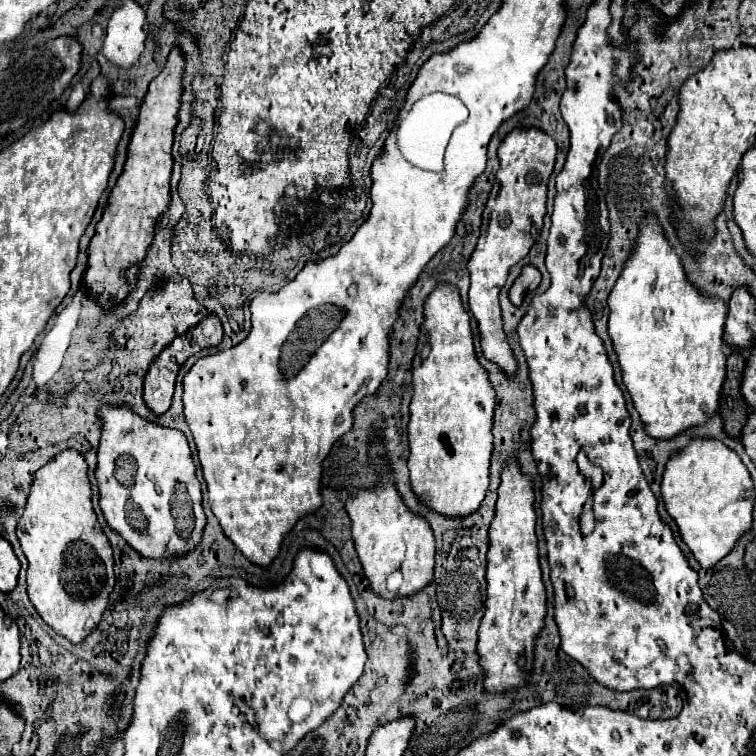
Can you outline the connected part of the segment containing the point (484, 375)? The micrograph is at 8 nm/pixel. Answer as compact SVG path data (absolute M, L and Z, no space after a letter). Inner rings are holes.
M438 282L424 304L424 328L430 332L432 352L428 358L414 358L412 376L412 402L408 422L410 442L410 482L412 490L436 512L444 516L472 514L488 490L490 478L490 454L492 454L492 416L496 404L496 392L490 384L488 372L480 366L474 354L474 334L470 328L470 316L462 306L458 288L448 282Z

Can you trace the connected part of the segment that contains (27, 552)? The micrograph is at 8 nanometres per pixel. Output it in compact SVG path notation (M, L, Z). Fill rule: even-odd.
M64 450L44 464L30 486L30 494L24 506L24 514L18 522L16 534L24 556L28 558L28 598L38 610L40 618L56 632L66 636L72 644L80 644L100 622L108 594L114 588L114 558L110 542L94 514L90 500L90 482L86 476L84 456L76 450Z

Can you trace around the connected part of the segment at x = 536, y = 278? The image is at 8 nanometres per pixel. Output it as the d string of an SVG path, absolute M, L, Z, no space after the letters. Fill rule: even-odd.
M524 266L520 276L514 280L514 284L510 288L510 300L512 300L512 304L520 306L524 296L528 292L534 292L538 288L538 284L540 284L540 272L538 272L538 268Z

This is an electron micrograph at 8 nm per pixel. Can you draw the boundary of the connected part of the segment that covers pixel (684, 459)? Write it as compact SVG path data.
M692 438L666 462L662 498L686 546L702 568L724 558L752 524L754 486L738 454L716 438Z

